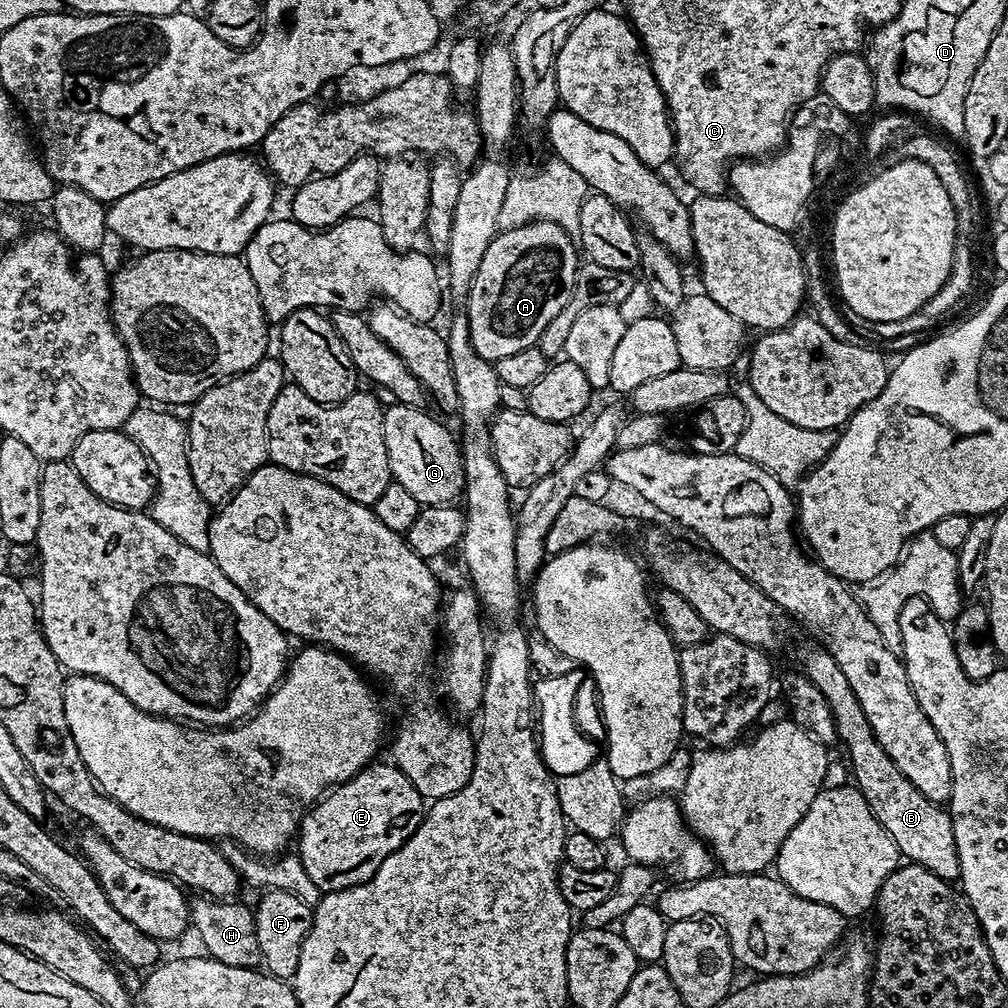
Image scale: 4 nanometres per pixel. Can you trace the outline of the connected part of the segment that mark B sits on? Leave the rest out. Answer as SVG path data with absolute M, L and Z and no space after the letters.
M817 646L802 653L800 660L804 663L803 675L812 680L818 690L822 690L822 696L828 700L839 743L848 744L846 764L855 787L866 798L868 809L874 814L874 818L878 818L886 834L890 834L901 857L905 861L922 865L938 878L949 882L959 881L960 863L958 846L954 842L952 817L941 805L935 804L930 798L926 798L926 794L919 792L914 782L906 778L906 774L896 769L890 754L886 754L886 750L882 750L882 746L874 738L870 722L866 722L862 702L854 698L854 690L850 690L850 682L846 682L842 666L838 666L828 649Z

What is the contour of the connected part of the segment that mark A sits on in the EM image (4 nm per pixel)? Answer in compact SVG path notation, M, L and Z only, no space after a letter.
M545 220L506 228L486 246L478 274L474 274L466 303L470 342L490 361L537 347L540 335L566 309L575 292L582 256L575 239L562 226Z

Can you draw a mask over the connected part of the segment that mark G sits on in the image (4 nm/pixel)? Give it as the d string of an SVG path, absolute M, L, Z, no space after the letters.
M399 402L385 407L386 454L390 458L392 478L395 483L406 486L406 490L410 490L422 506L450 504L465 489L464 454L457 437L456 440L452 437L451 430L424 410L414 404Z

